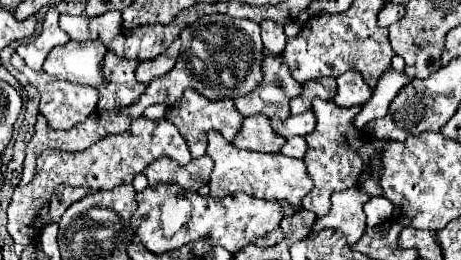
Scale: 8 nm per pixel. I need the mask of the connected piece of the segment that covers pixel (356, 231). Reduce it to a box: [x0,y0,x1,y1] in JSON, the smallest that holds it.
[311,188,367,244]

